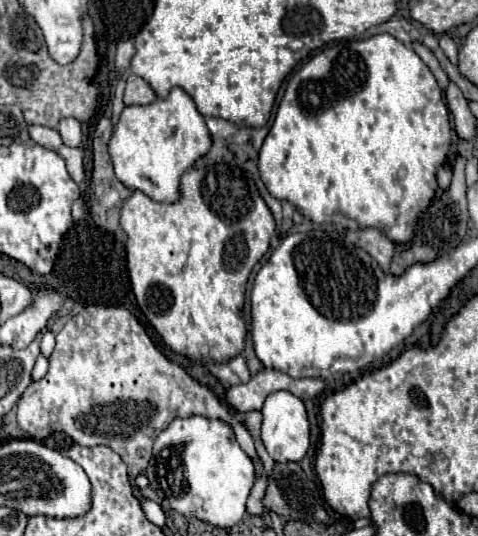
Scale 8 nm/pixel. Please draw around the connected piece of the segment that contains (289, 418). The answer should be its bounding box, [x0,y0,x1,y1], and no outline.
[261,390,311,462]

